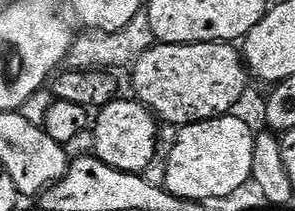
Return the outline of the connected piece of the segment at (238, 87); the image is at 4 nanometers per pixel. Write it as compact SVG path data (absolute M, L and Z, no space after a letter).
M198 42L197 44L169 44L168 46L156 44L148 48L148 50L141 55L133 65L130 67L131 72L131 86L135 89L134 97L142 106L146 106L160 123L168 122L172 128L180 126L188 126L194 122L204 122L210 118L219 118L223 114L232 113L236 109L235 105L243 98L243 93L247 90L247 78L249 79L249 71L246 62L243 61L242 53L230 42Z

